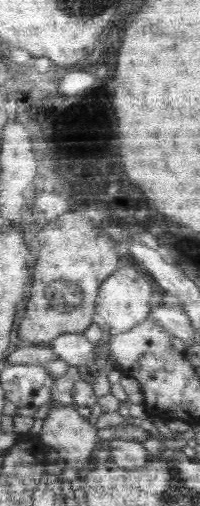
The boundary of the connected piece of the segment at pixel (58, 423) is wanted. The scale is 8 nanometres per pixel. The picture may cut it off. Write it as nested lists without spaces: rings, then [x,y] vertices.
[[[61,403],[52,404],[52,410],[45,417],[42,430],[40,432],[41,441],[49,447],[54,447],[60,456],[60,460],[65,461],[68,466],[77,467],[80,470],[86,469],[89,465],[90,455],[93,450],[99,448],[97,427],[92,426],[77,412],[75,406],[64,406]]]

